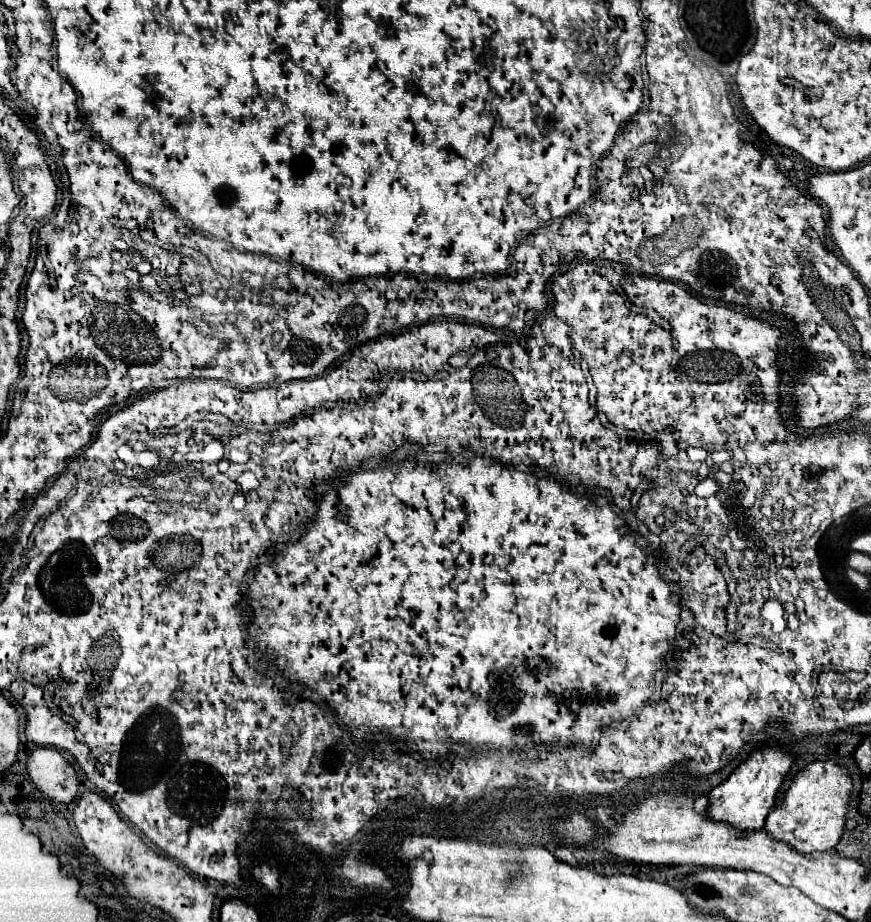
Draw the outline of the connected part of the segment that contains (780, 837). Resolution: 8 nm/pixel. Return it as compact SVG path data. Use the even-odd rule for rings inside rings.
M811 762L791 780L781 806L769 812L763 830L777 842L789 844L799 854L831 850L845 828L845 812L851 798L851 776L833 762Z

